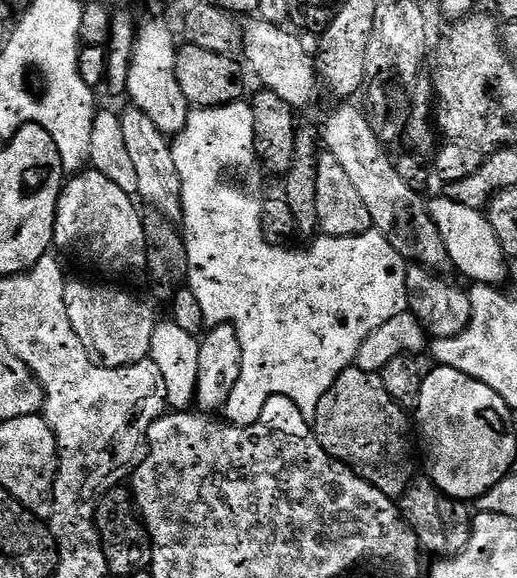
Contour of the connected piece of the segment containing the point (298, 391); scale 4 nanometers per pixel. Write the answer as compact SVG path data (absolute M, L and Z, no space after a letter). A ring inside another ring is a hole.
M248 100L233 101L214 109L194 108L181 133L171 141L175 155L175 171L179 171L181 184L181 215L189 279L187 288L199 299L206 326L231 325L241 348L241 374L231 399L227 399L223 417L231 425L253 425L262 420L265 404L272 397L281 397L295 403L306 419L317 415L317 408L328 398L329 388L345 369L356 362L359 347L387 319L406 312L408 264L384 235L369 230L359 236L316 236L307 249L321 249L325 269L333 269L333 307L325 307L321 291L311 283L311 265L315 259L307 252L288 253L288 248L269 245L263 239L261 205L249 193L225 185L228 169L245 169L255 161L255 115Z

